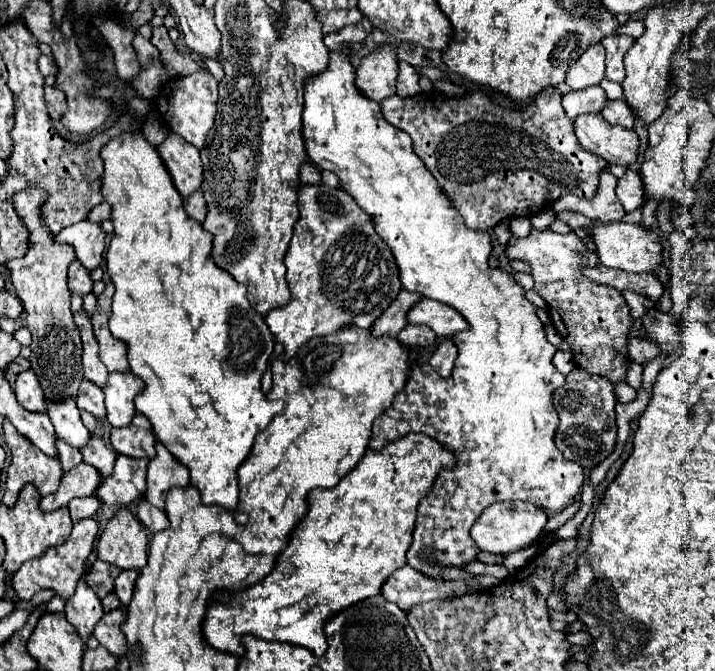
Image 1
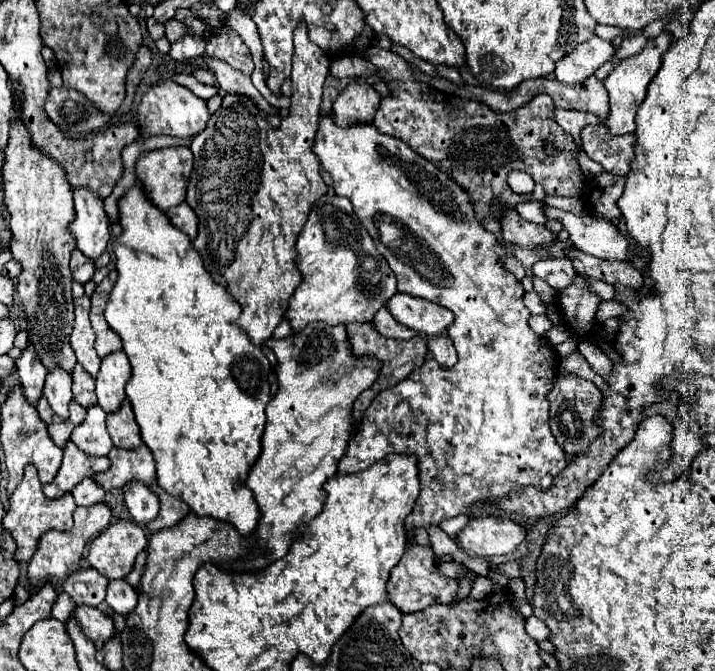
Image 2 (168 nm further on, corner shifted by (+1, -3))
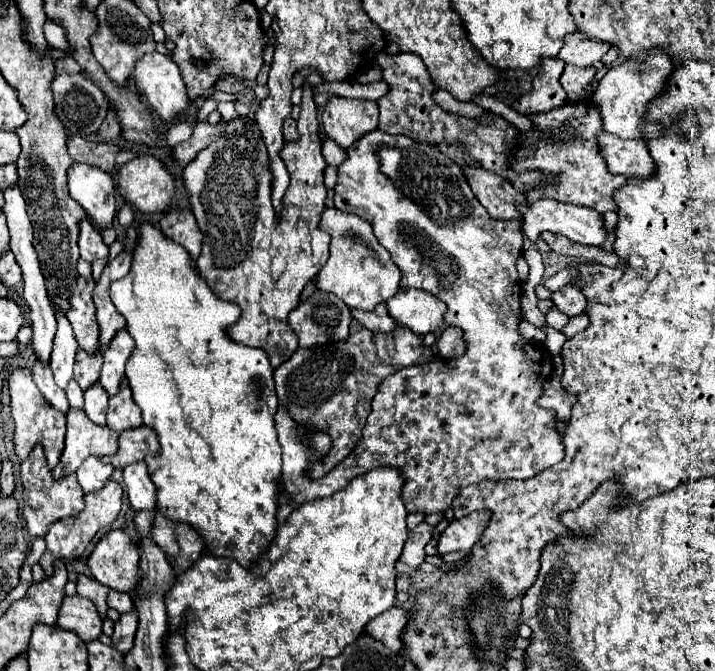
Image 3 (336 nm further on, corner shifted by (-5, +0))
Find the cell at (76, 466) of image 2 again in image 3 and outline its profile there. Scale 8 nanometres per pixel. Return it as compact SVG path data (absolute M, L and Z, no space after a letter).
M70 408L66 416L66 448L58 466L52 470L52 476L60 480L74 474L88 456L112 456L116 450L118 434L114 434L108 426L92 424L84 410Z

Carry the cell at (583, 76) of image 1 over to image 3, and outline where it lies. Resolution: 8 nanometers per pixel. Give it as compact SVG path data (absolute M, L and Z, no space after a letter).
M578 32L578 34L566 36L566 44L562 46L558 58L578 68L590 68L596 62L600 62L608 50L610 50L608 42L592 42L590 38L584 38Z

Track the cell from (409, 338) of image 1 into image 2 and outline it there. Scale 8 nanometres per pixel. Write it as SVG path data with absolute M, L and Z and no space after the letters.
M382 307L372 319L370 319L372 327L384 335L384 337L392 337L392 339L412 339L414 333L412 329L406 329L404 325L400 325L398 321L394 321L394 317L390 315L390 311L386 307Z

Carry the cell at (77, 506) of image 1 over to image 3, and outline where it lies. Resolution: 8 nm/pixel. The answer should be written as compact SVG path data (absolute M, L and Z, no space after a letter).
M90 456L84 460L84 464L78 468L76 476L78 476L78 482L82 486L82 490L88 494L88 492L98 492L102 490L102 486L110 480L114 468L108 466L108 464L102 464L100 458L96 456Z

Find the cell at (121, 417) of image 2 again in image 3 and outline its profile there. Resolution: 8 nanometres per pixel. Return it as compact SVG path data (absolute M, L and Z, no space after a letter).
M124 380L120 384L120 392L116 396L110 398L110 408L106 414L108 420L108 428L122 434L124 430L132 430L142 426L142 416L140 416L140 408L136 406L130 386Z

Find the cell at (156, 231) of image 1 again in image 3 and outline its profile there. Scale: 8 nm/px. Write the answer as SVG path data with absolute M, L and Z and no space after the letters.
M146 220L140 222L140 228L138 228L138 240L132 250L132 268L130 268L128 276L112 282L110 296L112 296L116 310L126 318L126 322L128 322L126 330L136 342L136 348L126 364L126 378L128 378L134 402L142 410L144 426L148 426L150 430L156 432L158 444L160 444L158 458L150 456L146 460L152 482L158 488L158 508L172 520L182 520L182 522L192 524L192 528L204 538L204 542L208 544L208 550L212 550L214 556L234 558L242 566L248 566L252 560L256 560L270 546L270 542L276 534L276 508L278 508L278 500L276 500L278 484L276 482L280 482L280 468L282 468L280 454L282 452L280 452L276 430L274 430L274 414L278 408L278 400L276 400L276 390L274 390L274 380L272 380L274 368L268 362L268 354L264 354L264 350L240 346L238 342L232 342L232 338L228 338L228 334L224 334L224 330L228 326L232 326L232 322L236 322L236 318L240 318L240 306L236 306L234 302L224 302L222 298L216 298L216 294L212 294L208 282L204 282L204 276L192 264L188 250L184 252L178 242L172 242L162 230L158 230L154 224L150 224Z

